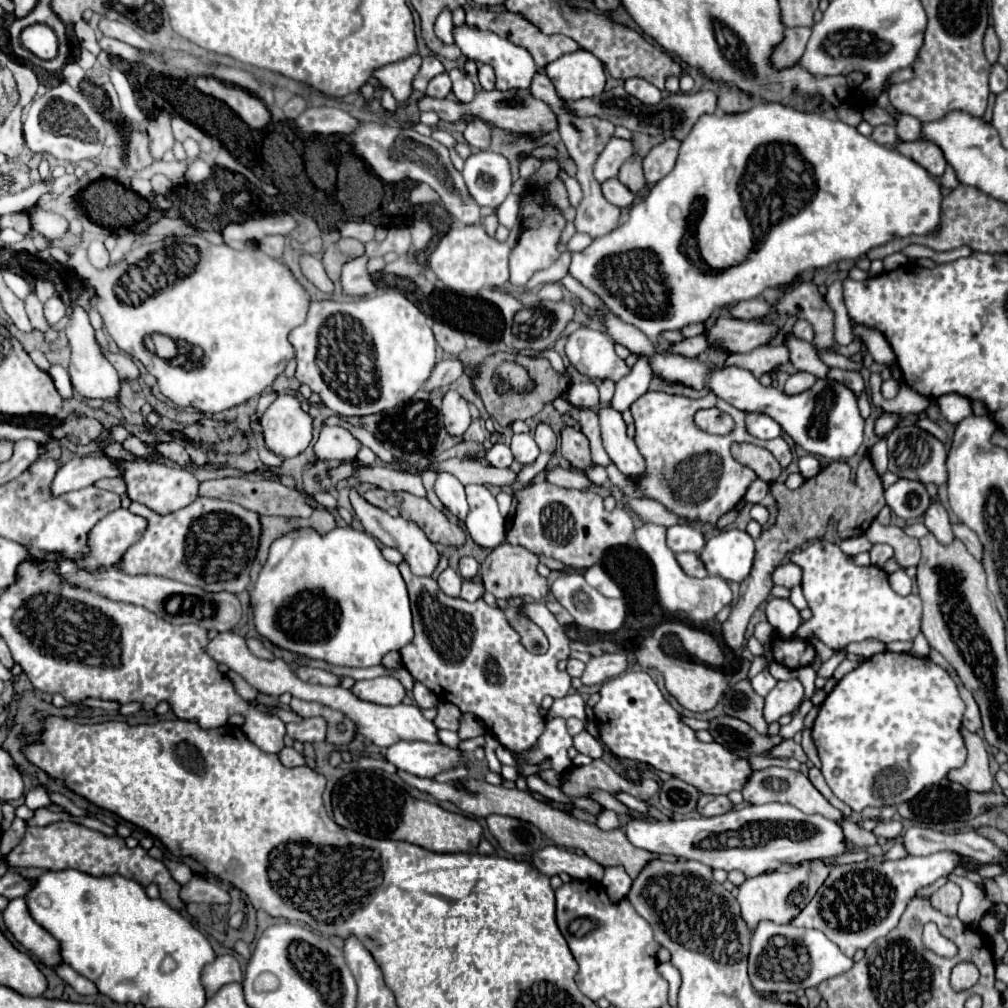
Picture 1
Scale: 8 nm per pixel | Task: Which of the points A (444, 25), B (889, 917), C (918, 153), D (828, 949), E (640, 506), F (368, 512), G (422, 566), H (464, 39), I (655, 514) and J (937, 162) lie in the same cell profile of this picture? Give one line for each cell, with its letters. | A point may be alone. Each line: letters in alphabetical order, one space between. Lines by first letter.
A
B
C J
D
E I
F G
H

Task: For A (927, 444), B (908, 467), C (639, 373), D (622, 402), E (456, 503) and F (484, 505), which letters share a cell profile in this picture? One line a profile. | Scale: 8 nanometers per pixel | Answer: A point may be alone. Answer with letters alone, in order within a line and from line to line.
A B
C D
E
F

